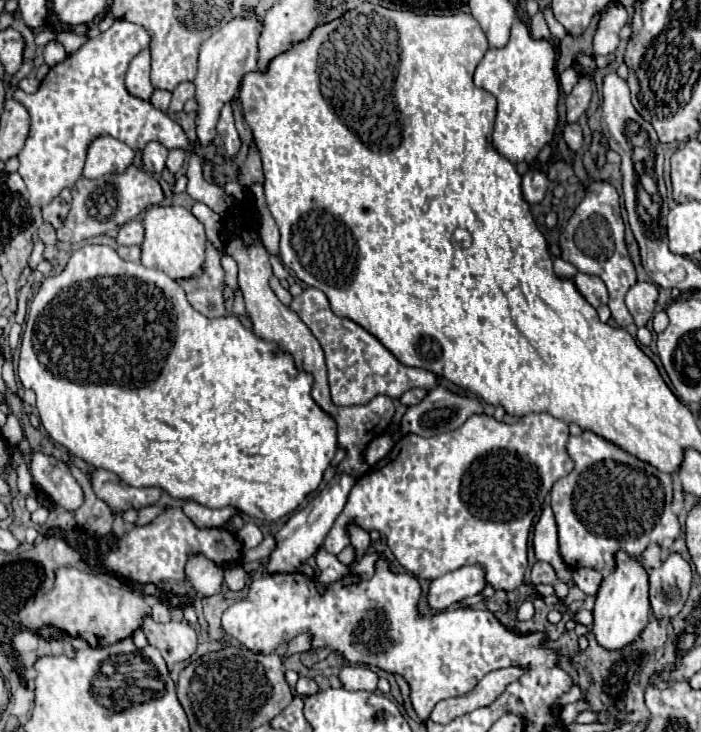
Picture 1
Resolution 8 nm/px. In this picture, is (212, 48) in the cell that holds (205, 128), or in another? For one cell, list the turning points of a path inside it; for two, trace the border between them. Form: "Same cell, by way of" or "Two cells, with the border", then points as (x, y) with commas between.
Same cell, by way of (213, 88)

